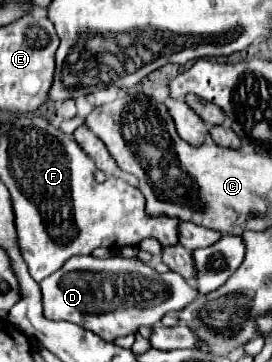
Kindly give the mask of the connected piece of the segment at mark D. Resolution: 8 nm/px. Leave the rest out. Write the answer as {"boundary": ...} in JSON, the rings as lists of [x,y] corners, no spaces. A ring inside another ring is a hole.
{"boundary":[[[73,256],[53,276],[41,282],[43,312],[49,320],[67,320],[95,332],[105,342],[135,334],[141,326],[157,324],[167,312],[179,312],[191,304],[199,292],[187,282],[145,282],[141,268],[125,264],[123,256],[105,260],[93,256]]]}

